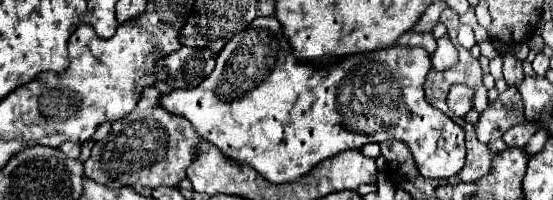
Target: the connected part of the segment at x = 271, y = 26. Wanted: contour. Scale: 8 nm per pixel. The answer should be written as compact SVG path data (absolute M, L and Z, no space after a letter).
M255 17L245 31L241 31L237 37L233 37L231 41L227 41L227 45L217 55L217 65L215 65L213 73L199 87L195 87L191 91L173 89L171 93L167 93L167 95L161 97L161 107L165 107L165 111L169 111L173 115L181 115L181 117L189 119L195 125L197 133L205 141L217 145L227 157L233 157L235 161L241 161L241 163L251 165L269 183L297 181L299 177L303 177L305 173L309 173L319 161L325 161L325 159L329 159L329 157L333 157L333 155L337 155L341 151L347 151L347 149L361 149L365 143L381 143L381 141L387 141L387 139L403 141L411 149L413 159L415 159L415 165L417 165L417 169L419 169L419 173L423 177L429 177L429 179L447 179L447 177L457 175L463 169L463 165L465 165L465 133L445 113L441 113L439 109L431 107L425 101L423 83L425 83L425 75L427 75L429 69L431 69L431 59L425 53L425 49L419 49L419 47L401 47L401 45L393 45L393 47L387 47L387 49L377 49L377 51L371 51L371 53L355 53L355 55L343 57L337 65L335 63L333 65L305 65L305 63L301 63L293 55L293 47L289 43L289 39L285 37L281 23L275 17Z

